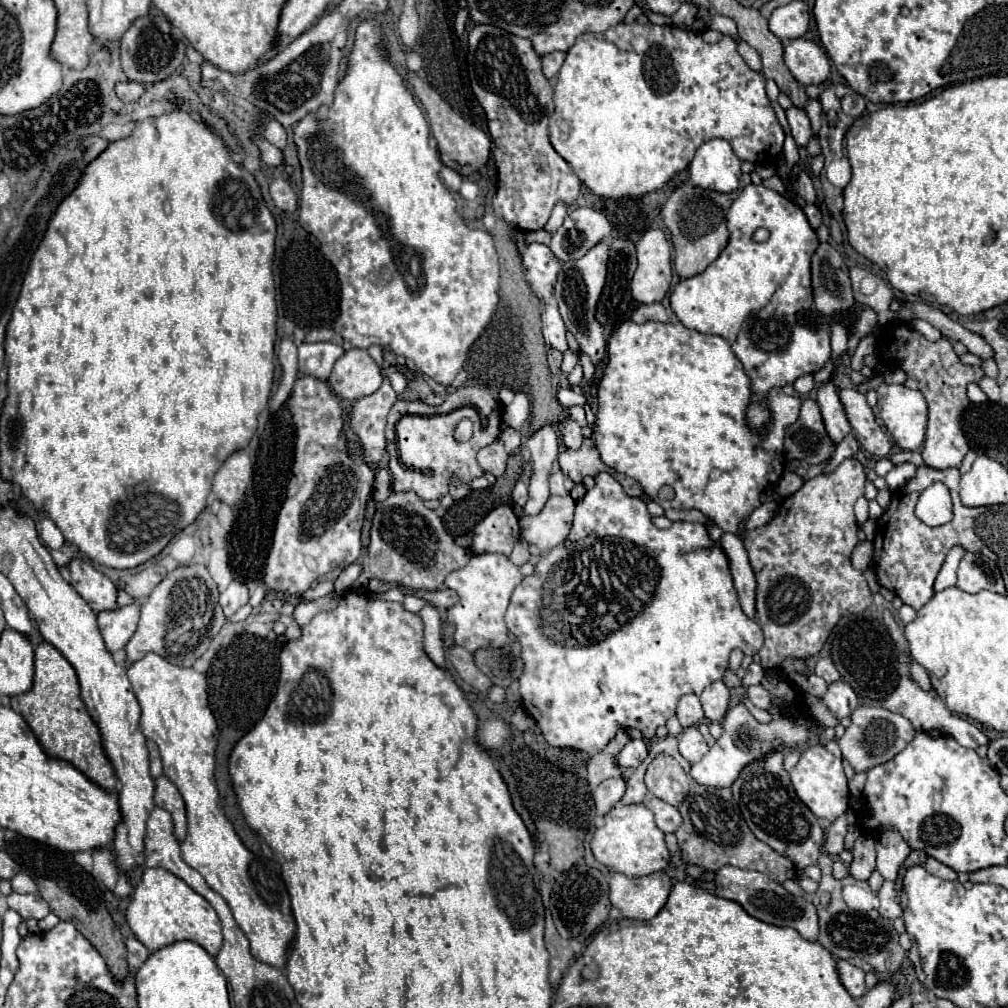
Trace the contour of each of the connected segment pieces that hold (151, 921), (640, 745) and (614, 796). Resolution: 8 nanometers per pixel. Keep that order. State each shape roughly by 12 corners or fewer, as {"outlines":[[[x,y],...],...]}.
{"outlines":[[[161,867],[145,869],[127,923],[149,951],[187,939],[215,957],[209,901]],[[629,739],[621,749],[619,767],[635,767],[647,757],[643,739]],[[607,779],[593,791],[597,815],[621,801],[625,781]]]}

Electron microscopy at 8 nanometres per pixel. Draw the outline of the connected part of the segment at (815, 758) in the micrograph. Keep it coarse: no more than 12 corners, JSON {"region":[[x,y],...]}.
{"region":[[823,745],[791,769],[797,797],[815,817],[845,815],[849,789],[841,759]]}

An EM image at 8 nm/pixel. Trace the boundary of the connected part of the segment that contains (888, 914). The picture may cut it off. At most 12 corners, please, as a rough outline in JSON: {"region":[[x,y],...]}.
{"region":[[885,881],[877,893],[879,913],[885,919],[901,917],[903,909],[893,881]]}

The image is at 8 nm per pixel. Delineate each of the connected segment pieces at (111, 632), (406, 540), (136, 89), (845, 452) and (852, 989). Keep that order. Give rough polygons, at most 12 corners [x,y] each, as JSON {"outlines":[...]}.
{"outlines":[[[139,603],[101,611],[99,631],[109,653],[127,645],[139,623]],[[413,491],[391,493],[371,523],[363,573],[437,591],[471,553]],[[119,83],[117,95],[125,103],[135,103],[143,95],[143,85]],[[853,433],[837,445],[833,459],[825,467],[825,473],[843,459],[853,457],[859,451],[859,441]],[[849,961],[839,963],[847,991],[859,999],[867,993],[865,971]]]}

